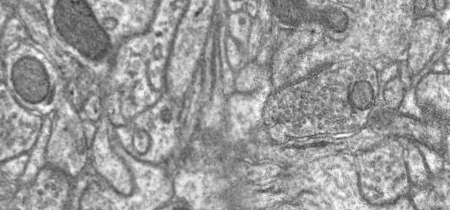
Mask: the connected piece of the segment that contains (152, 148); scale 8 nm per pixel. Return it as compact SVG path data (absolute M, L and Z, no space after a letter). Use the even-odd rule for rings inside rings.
M164 93L151 107L139 113L124 126L115 126L114 135L124 149L137 160L154 165L164 165L178 143L179 116L182 103L177 103ZM164 111L170 113L170 119L163 117ZM143 130L149 136L149 148L143 154L133 145L135 131Z

